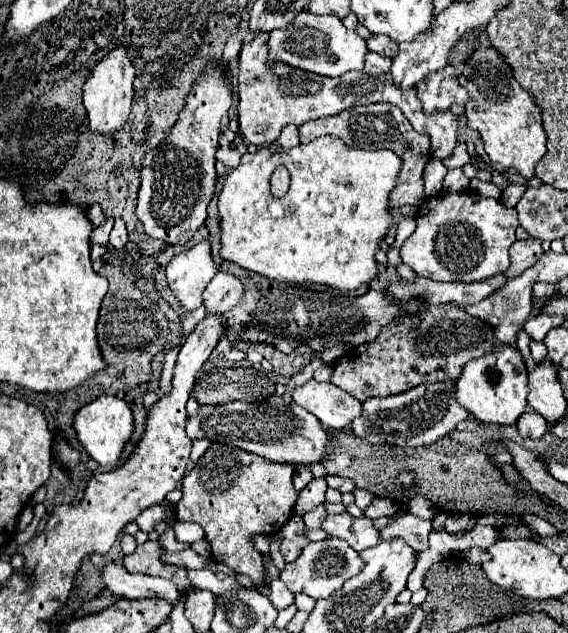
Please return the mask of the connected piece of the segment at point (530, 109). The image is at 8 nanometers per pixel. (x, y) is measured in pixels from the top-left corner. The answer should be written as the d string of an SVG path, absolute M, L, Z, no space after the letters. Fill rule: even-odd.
M485 40L479 42L473 56L463 66L461 84L465 84L469 94L475 98L471 104L465 104L465 116L467 124L479 130L487 156L501 164L505 170L513 168L525 180L531 180L535 176L537 162L547 152L547 136L541 126L541 112L531 96L515 82L511 68L501 60L501 56L497 56L497 52L493 52L493 46Z

